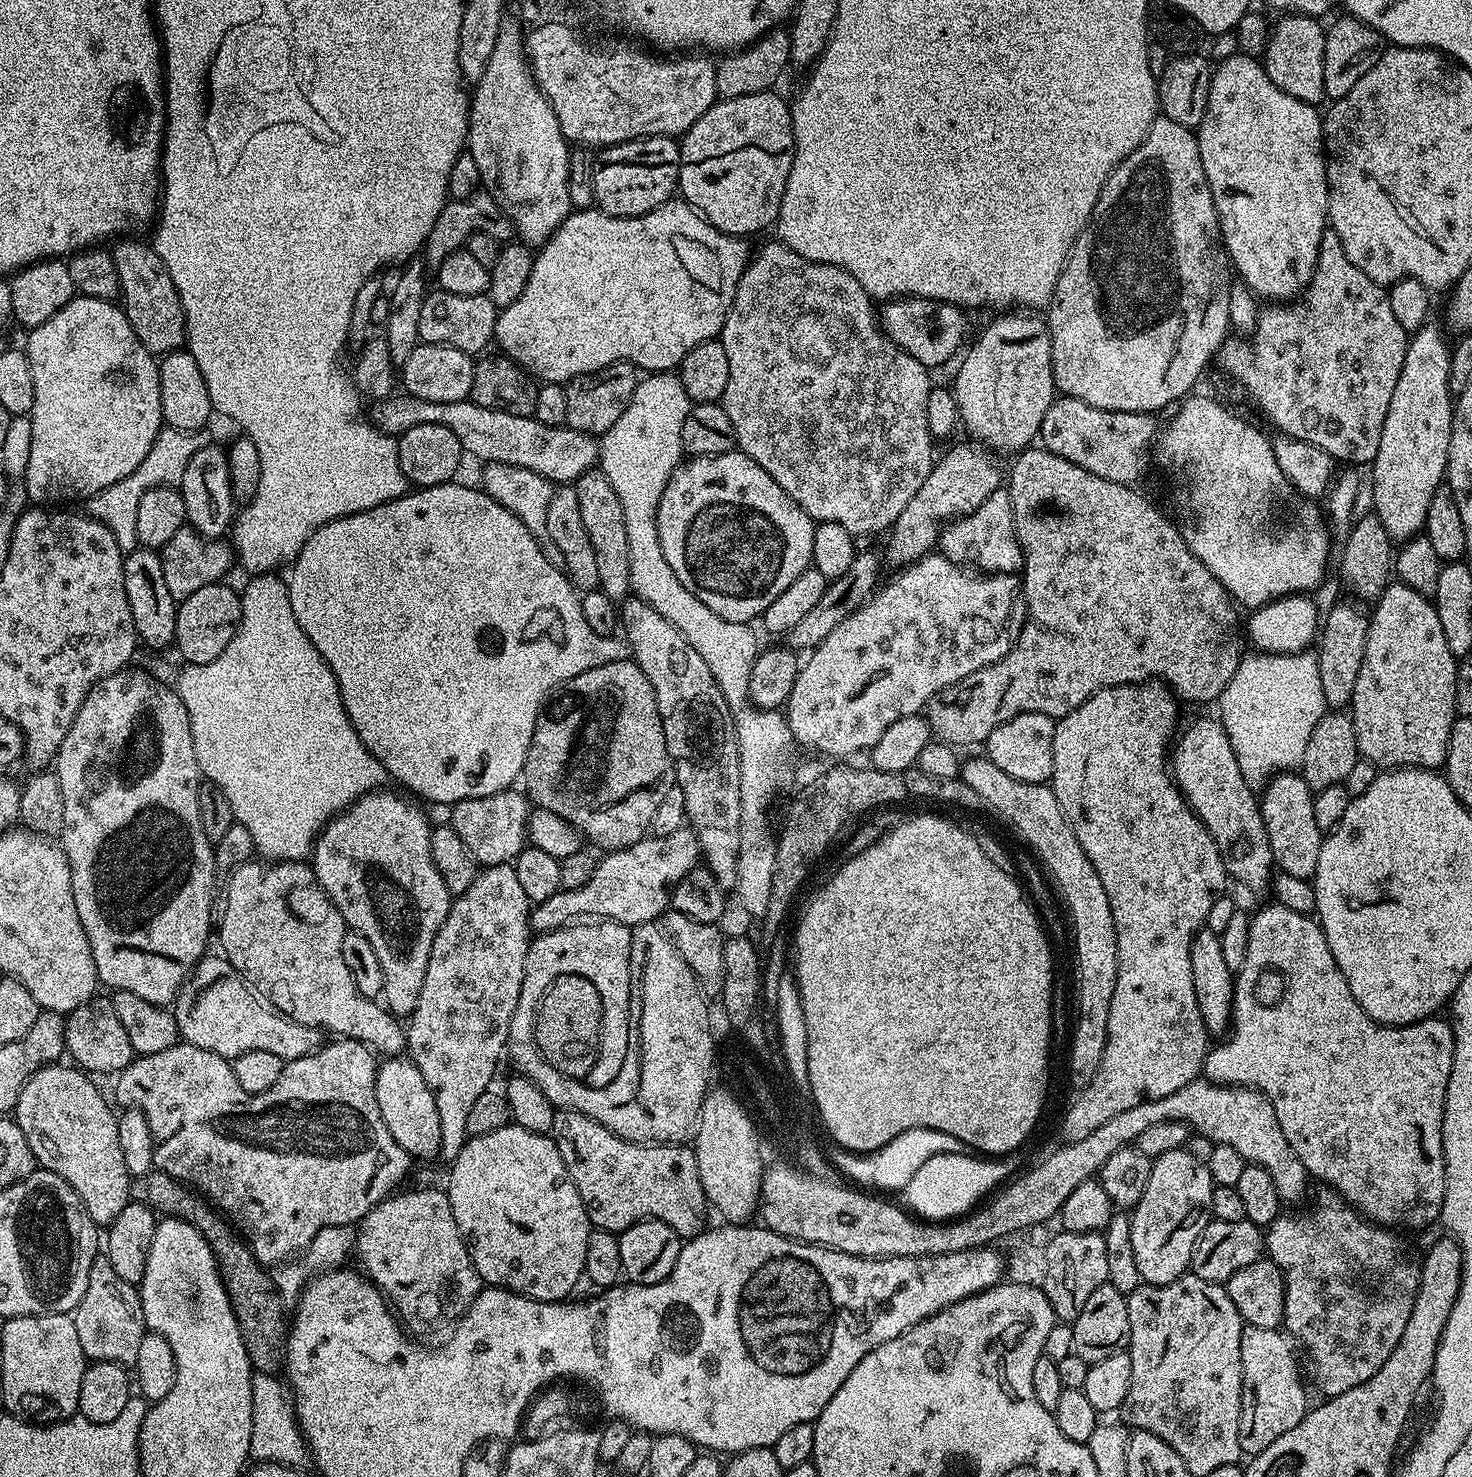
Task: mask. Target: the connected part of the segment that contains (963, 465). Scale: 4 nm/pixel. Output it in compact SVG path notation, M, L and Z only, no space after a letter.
M967 443L954 445L941 460L939 457L933 463L926 482L918 486L918 494L906 502L906 510L892 523L886 560L893 564L893 569L903 569L929 555L937 547L945 525L961 516L969 516L990 494L1001 491L1002 472L1000 476L1000 464L996 461L999 459L983 444Z

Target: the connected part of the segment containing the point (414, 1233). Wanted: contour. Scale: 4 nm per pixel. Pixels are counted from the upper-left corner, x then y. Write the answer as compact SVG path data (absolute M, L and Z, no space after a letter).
M420 1188L417 1192L397 1191L379 1200L364 1215L354 1236L354 1252L364 1263L363 1271L398 1313L398 1320L409 1333L428 1332L444 1319L455 1321L464 1315L479 1294L482 1281L472 1265L468 1246L460 1235L454 1210L448 1201L447 1191Z

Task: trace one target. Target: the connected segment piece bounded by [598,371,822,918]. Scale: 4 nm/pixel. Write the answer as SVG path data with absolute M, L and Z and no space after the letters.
M675 371L657 372L648 374L637 383L634 394L630 398L630 402L626 406L626 410L622 410L622 418L618 418L618 422L614 422L614 426L610 426L610 430L606 430L603 436L599 437L600 458L598 461L599 471L606 474L606 478L610 482L610 486L614 486L614 494L618 494L618 502L622 502L622 514L626 517L626 539L630 545L630 582L632 583L631 591L634 593L635 599L646 602L654 608L662 616L666 618L666 622L670 622L670 626L674 626L682 634L682 638L686 638L686 642L690 642L690 646L694 646L694 650L698 650L698 654L702 654L706 666L710 666L710 674L714 674L714 682L718 682L718 686L722 690L722 698L726 698L726 706L730 706L732 717L734 718L734 726L736 727L736 737L738 738L738 754L740 755L740 797L742 798L742 818L740 819L740 845L738 846L738 878L734 895L740 899L740 904L756 918L762 918L766 914L766 910L770 906L770 886L774 882L774 866L776 865L776 846L774 843L774 832L768 829L768 807L772 804L772 795L780 788L780 776L808 776L804 778L816 778L821 775L822 768L810 761L804 760L799 764L796 761L797 745L792 739L792 731L788 725L785 713L780 710L770 708L758 708L750 699L750 670L754 670L754 662L758 655L758 647L756 648L756 632L752 629L751 623L747 624L730 624L727 620L723 620L718 614L714 614L714 610L710 610L710 606L706 606L706 602L698 602L698 598L694 598L694 594L690 594L690 590L686 590L686 586L682 586L682 582L678 582L678 574L674 574L674 570L670 570L670 562L666 562L666 554L662 554L662 542L658 538L658 522L656 515L658 514L658 502L662 498L662 494L666 490L666 482L670 482L672 471L676 465L682 460L682 422L686 422L686 414L692 409L692 399L686 394L686 386L682 386L679 375Z

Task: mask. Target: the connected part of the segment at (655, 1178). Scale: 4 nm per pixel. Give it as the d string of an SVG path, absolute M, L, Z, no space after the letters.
M569 1108L556 1111L552 1132L568 1177L582 1198L588 1223L593 1229L619 1234L639 1220L661 1220L682 1238L699 1236L705 1231L709 1223L710 1205L702 1190L702 1178L698 1178L696 1153L691 1147L680 1144L633 1144L606 1130L606 1126Z

